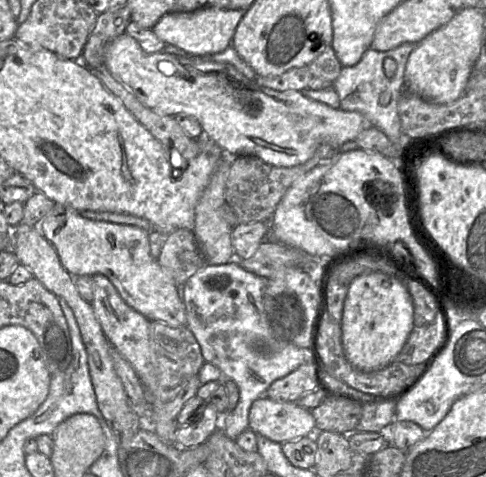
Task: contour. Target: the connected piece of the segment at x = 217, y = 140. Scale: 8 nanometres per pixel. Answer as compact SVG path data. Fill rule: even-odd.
M126 33L112 40L105 50L105 66L109 72L123 83L135 97L146 107L152 109L163 115L176 116L178 114L186 114L196 118L202 126L203 133L216 145L218 145L227 155L232 157L249 155L255 156L262 161L276 166L276 167L293 167L303 164L313 157L316 150L322 144L329 144L334 149L339 149L348 141L354 141L358 134L364 129L372 126L371 123L359 112L344 111L342 109L335 109L327 104L309 99L300 91L287 90L275 91L273 89L258 85L255 81L248 79L234 66L227 63L218 63L213 61L202 61L200 56L190 56L190 58L183 58L180 56L168 54L165 52L147 54L143 51L139 43Z

